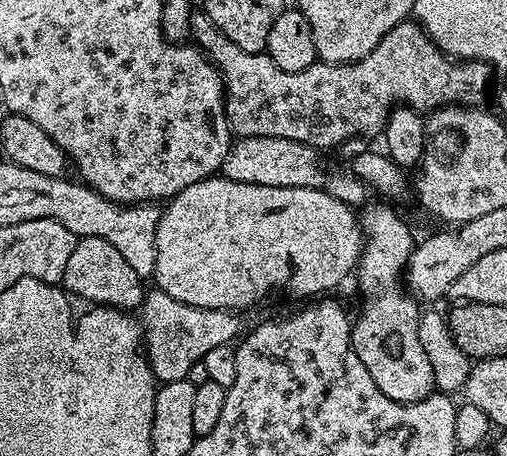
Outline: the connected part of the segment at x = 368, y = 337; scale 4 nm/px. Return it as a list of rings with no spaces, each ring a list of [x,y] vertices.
[[[370,203],[359,216],[363,247],[355,267],[355,280],[357,276],[365,301],[351,324],[353,349],[359,354],[359,362],[367,366],[367,374],[375,378],[375,386],[387,398],[395,398],[400,404],[414,404],[424,400],[435,388],[431,362],[427,362],[423,342],[419,342],[419,304],[403,287],[405,265],[409,263],[415,239],[400,214],[392,212],[388,203],[379,203],[383,204]]]

